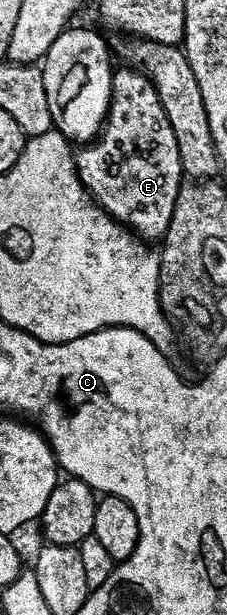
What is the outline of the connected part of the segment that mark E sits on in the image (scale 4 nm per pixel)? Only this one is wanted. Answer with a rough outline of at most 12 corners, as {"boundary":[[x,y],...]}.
{"boundary":[[136,68],[113,71],[76,151],[93,201],[164,239],[183,185],[175,128]]}

